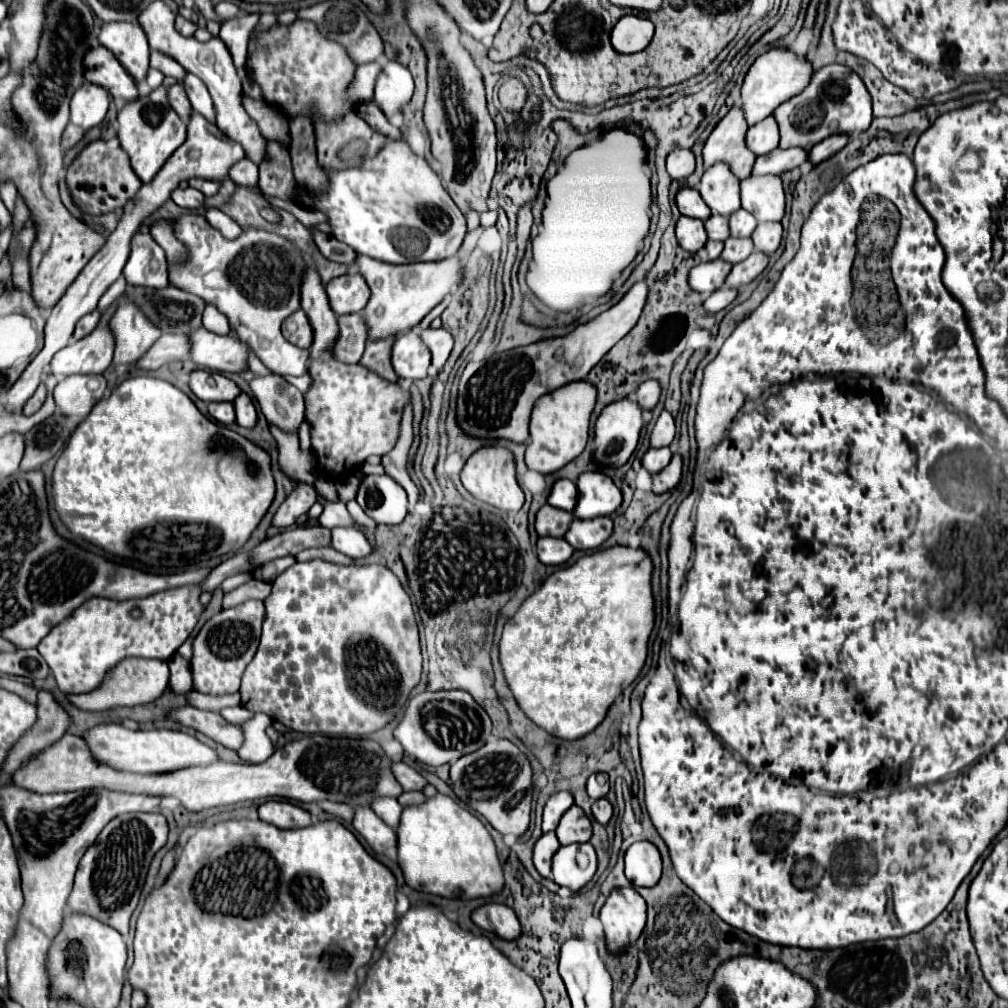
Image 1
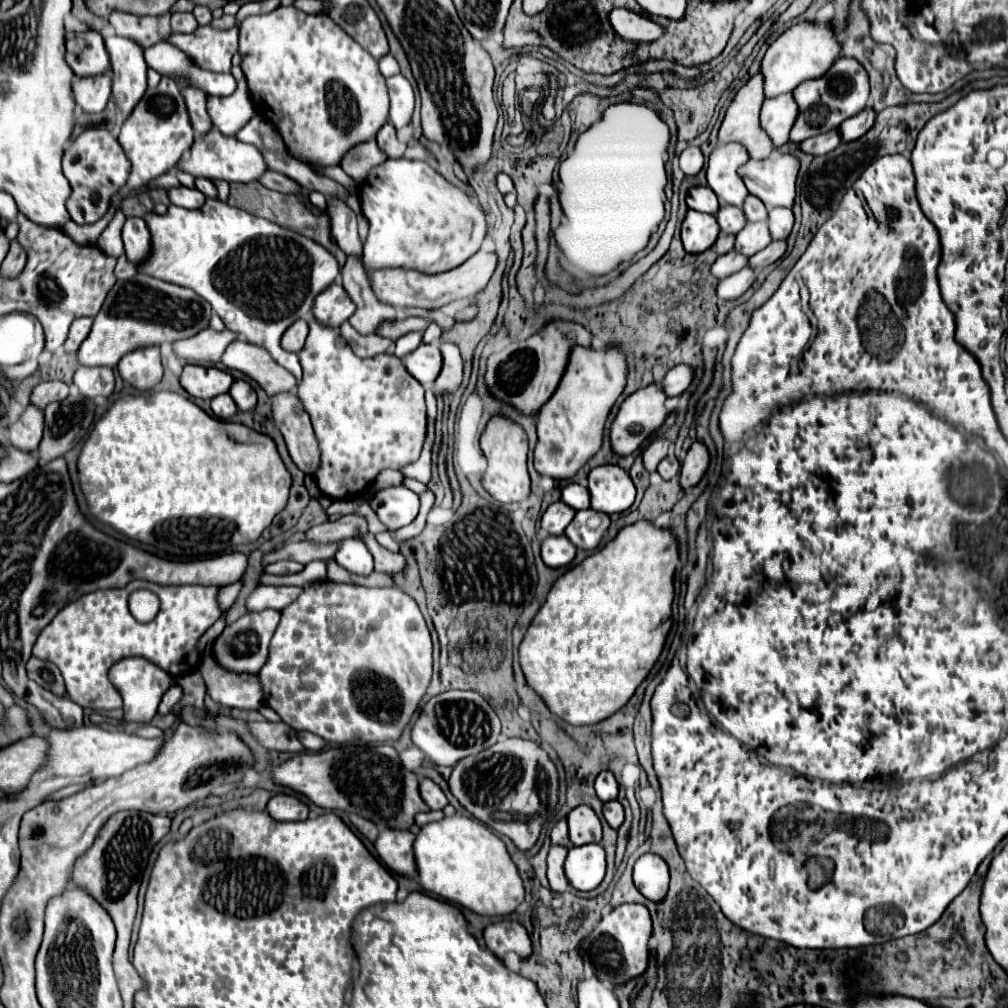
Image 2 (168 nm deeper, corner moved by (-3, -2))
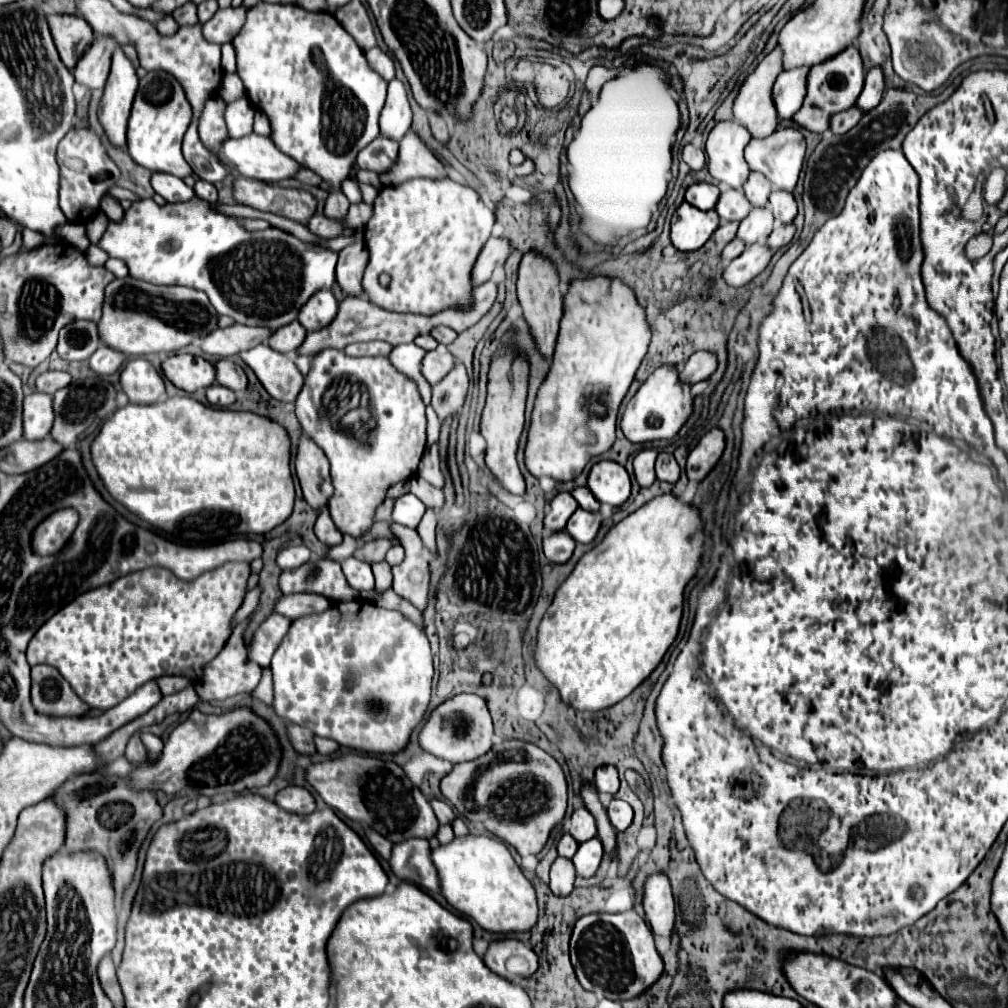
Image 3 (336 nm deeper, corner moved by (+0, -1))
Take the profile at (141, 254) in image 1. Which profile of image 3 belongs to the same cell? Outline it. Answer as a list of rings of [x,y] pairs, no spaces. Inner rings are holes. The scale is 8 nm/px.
[[[104,195],[102,199],[100,199],[100,209],[106,213],[106,217],[108,219],[112,219],[112,221],[116,221],[118,217],[122,217],[124,215],[124,209],[120,207],[120,201],[118,199],[114,199],[112,195]]]

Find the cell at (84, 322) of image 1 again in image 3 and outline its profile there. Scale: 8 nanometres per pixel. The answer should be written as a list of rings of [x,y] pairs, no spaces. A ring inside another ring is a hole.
[[[72,321],[60,331],[56,351],[66,361],[86,361],[100,343],[98,325],[94,321]]]

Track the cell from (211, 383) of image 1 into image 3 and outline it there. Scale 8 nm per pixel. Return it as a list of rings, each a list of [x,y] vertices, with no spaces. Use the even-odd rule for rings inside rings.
[[[170,355],[162,361],[164,375],[178,387],[188,393],[196,389],[206,389],[216,379],[216,369],[202,357],[194,355]]]

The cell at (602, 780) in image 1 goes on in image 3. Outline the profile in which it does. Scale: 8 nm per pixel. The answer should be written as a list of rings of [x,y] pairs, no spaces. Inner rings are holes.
[[[602,765],[596,769],[596,775],[594,775],[594,781],[596,781],[596,787],[600,793],[610,793],[614,795],[618,791],[618,771],[614,765]]]

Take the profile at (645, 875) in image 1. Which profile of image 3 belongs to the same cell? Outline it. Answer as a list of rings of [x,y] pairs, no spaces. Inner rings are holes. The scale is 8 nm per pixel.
[[[652,875],[644,887],[644,911],[652,931],[660,937],[674,933],[674,899],[666,875]]]

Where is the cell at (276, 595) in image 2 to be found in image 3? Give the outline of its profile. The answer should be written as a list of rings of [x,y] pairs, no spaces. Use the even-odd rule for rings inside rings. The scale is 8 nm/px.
[[[302,593],[302,595],[284,595],[278,605],[276,611],[286,615],[288,619],[300,619],[304,615],[314,615],[314,613],[322,613],[330,607],[332,601],[328,601],[322,595],[314,595],[314,593]]]

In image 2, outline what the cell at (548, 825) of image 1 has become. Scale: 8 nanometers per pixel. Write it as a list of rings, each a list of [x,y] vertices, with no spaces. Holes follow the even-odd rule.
[[[559,820],[553,828],[551,828],[551,842],[553,844],[561,844],[561,846],[569,846],[569,836],[567,836],[567,820]]]

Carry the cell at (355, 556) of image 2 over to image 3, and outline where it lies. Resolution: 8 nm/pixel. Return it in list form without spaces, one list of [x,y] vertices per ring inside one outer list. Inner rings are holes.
[[[348,557],[342,563],[342,571],[352,589],[356,589],[356,591],[372,591],[374,589],[374,575],[372,575],[372,569],[368,563],[354,561],[352,557]]]

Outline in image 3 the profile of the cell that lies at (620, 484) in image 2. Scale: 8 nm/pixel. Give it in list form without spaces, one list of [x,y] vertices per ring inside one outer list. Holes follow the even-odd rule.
[[[600,461],[588,475],[588,487],[600,503],[620,507],[630,497],[630,475],[616,461]]]

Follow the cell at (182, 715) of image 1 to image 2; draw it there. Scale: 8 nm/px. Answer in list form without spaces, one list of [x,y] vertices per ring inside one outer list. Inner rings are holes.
[[[249,722],[249,732],[255,736],[255,740],[275,752],[303,752],[301,742],[295,736],[295,730],[291,730],[283,722]]]

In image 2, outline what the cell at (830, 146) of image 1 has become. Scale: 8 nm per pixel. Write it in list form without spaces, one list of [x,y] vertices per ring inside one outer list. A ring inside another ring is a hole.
[[[869,108],[849,120],[845,120],[839,128],[839,134],[841,134],[841,142],[851,142],[851,140],[857,140],[861,138],[871,126],[873,126],[873,118],[875,118],[875,112]]]

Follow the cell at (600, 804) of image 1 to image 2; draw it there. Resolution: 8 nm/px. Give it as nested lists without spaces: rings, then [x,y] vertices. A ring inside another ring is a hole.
[[[611,800],[611,802],[605,802],[603,804],[603,816],[605,816],[607,824],[617,830],[623,824],[625,812],[623,812],[623,806],[617,800]]]

